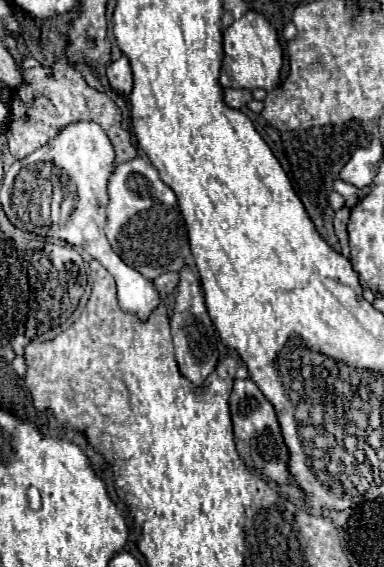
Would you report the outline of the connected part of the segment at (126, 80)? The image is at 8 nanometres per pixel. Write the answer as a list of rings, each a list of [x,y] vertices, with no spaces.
[[[122,56],[116,62],[112,62],[106,70],[108,82],[116,92],[128,96],[132,91],[132,70],[128,64],[128,58]]]

